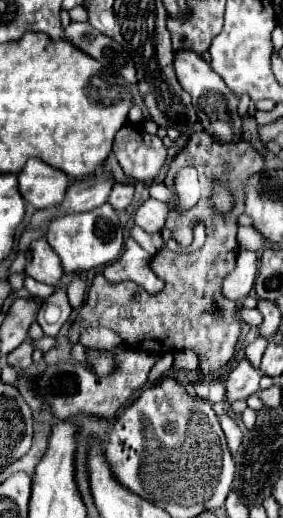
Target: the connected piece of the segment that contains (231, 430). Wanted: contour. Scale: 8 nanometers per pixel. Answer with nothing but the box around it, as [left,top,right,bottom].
[220,415,242,453]

